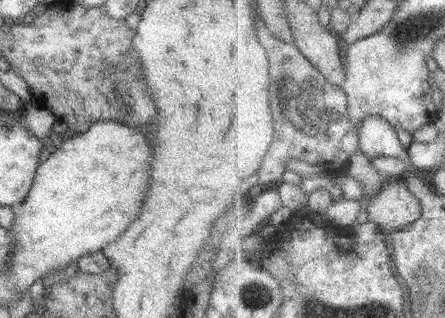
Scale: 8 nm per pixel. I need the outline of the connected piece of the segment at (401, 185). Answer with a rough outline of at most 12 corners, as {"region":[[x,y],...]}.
{"region":[[407,178],[386,183],[366,217],[382,234],[404,232],[424,213]]}

